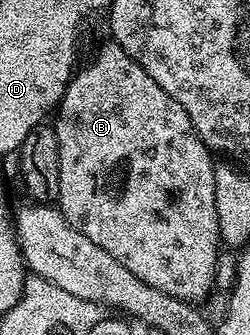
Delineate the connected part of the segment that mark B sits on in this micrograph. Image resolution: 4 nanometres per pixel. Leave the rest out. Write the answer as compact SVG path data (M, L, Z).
M106 40L97 50L97 55L74 73L69 79L69 86L65 89L65 94L61 97L61 104L55 111L55 119L52 128L59 140L59 196L57 202L63 217L91 244L99 244L123 268L128 268L130 272L135 272L143 284L151 284L151 288L159 288L159 292L167 292L167 296L175 296L179 300L190 304L201 304L201 301L215 290L216 266L219 255L219 224L217 223L217 209L215 208L215 158L214 155L205 147L203 140L193 130L191 116L183 112L183 104L179 100L171 100L147 72L123 48L118 42Z

